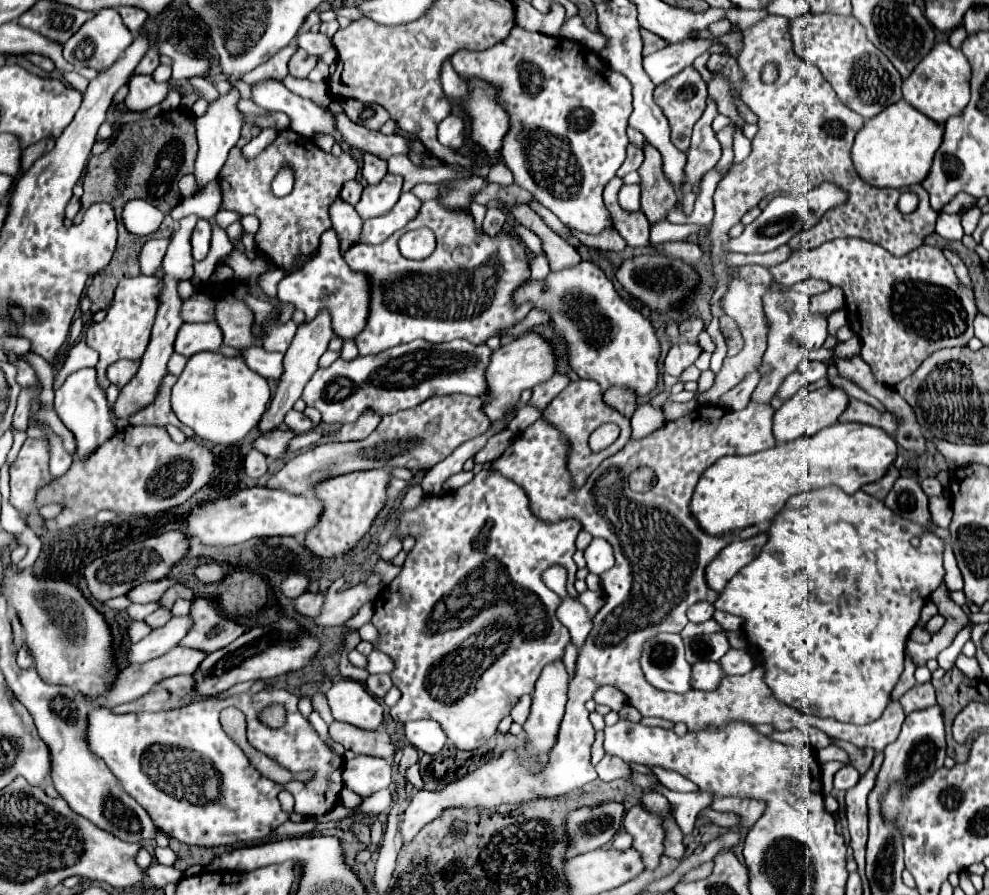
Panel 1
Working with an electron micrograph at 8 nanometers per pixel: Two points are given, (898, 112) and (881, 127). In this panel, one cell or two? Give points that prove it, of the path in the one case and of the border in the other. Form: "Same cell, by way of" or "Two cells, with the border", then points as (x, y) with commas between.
Same cell, by way of (893, 124)

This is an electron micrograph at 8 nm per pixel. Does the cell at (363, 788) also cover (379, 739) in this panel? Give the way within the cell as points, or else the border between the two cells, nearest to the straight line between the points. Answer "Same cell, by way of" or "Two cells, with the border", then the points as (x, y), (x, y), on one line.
Two cells, with the border (356, 756), (366, 755), (369, 757), (380, 757), (391, 761)

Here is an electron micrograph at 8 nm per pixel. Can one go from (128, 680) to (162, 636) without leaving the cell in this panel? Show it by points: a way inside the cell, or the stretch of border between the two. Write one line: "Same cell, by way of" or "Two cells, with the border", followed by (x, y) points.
Two cells, with the border (130, 664), (146, 663), (151, 659), (162, 657), (163, 655), (165, 655), (165, 653), (170, 653), (171, 649), (174, 649), (175, 647), (179, 646)

